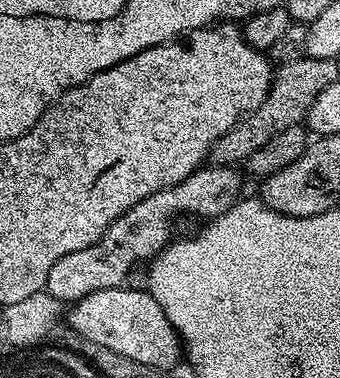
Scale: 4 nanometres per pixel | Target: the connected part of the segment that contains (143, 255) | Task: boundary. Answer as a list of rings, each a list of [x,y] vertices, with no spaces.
[[[222,164],[201,166],[182,182],[158,190],[158,194],[150,194],[150,198],[142,198],[142,202],[130,206],[126,214],[119,216],[98,242],[86,246],[86,250],[74,250],[74,254],[66,254],[66,258],[58,258],[50,269],[46,290],[61,305],[71,306],[86,298],[86,294],[121,287],[135,264],[155,260],[160,251],[168,247],[173,239],[172,223],[179,216],[201,216],[201,221],[207,222],[230,210],[242,196],[240,170]]]

